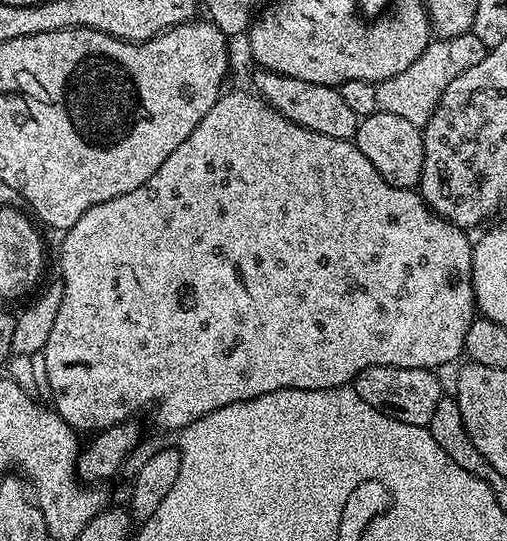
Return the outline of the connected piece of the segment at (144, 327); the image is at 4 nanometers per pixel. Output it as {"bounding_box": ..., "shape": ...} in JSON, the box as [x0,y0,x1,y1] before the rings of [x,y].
{"bounding_box":[41,90,477,433],"shape":[[[254,90],[231,91],[220,94],[213,109],[201,117],[197,129],[169,153],[169,158],[161,164],[161,169],[145,181],[145,185],[137,185],[137,189],[132,189],[129,193],[121,193],[121,197],[113,197],[113,201],[101,201],[101,205],[93,205],[62,236],[63,248],[59,251],[59,271],[63,285],[63,296],[61,297],[61,309],[57,309],[57,319],[50,330],[48,343],[43,347],[41,359],[43,359],[43,371],[47,374],[47,387],[51,390],[50,402],[53,410],[69,424],[77,433],[108,431],[110,427],[120,426],[135,415],[138,411],[146,409],[150,403],[155,403],[155,419],[163,427],[168,427],[172,433],[178,433],[184,427],[189,426],[193,421],[213,413],[213,409],[221,409],[225,405],[233,405],[237,401],[249,401],[253,397],[261,397],[265,393],[273,393],[281,389],[333,389],[334,387],[346,387],[354,384],[355,379],[365,369],[376,367],[377,365],[393,365],[401,369],[440,369],[446,363],[454,361],[458,355],[464,354],[465,333],[469,333],[469,325],[477,317],[475,305],[475,294],[471,284],[471,248],[472,240],[467,240],[468,232],[461,227],[455,227],[448,219],[443,219],[431,210],[431,206],[423,200],[423,196],[418,190],[409,187],[391,187],[377,169],[373,169],[373,164],[357,149],[354,141],[349,139],[338,139],[337,137],[325,137],[325,133],[313,133],[313,129],[305,129],[289,117],[274,111]]]}

